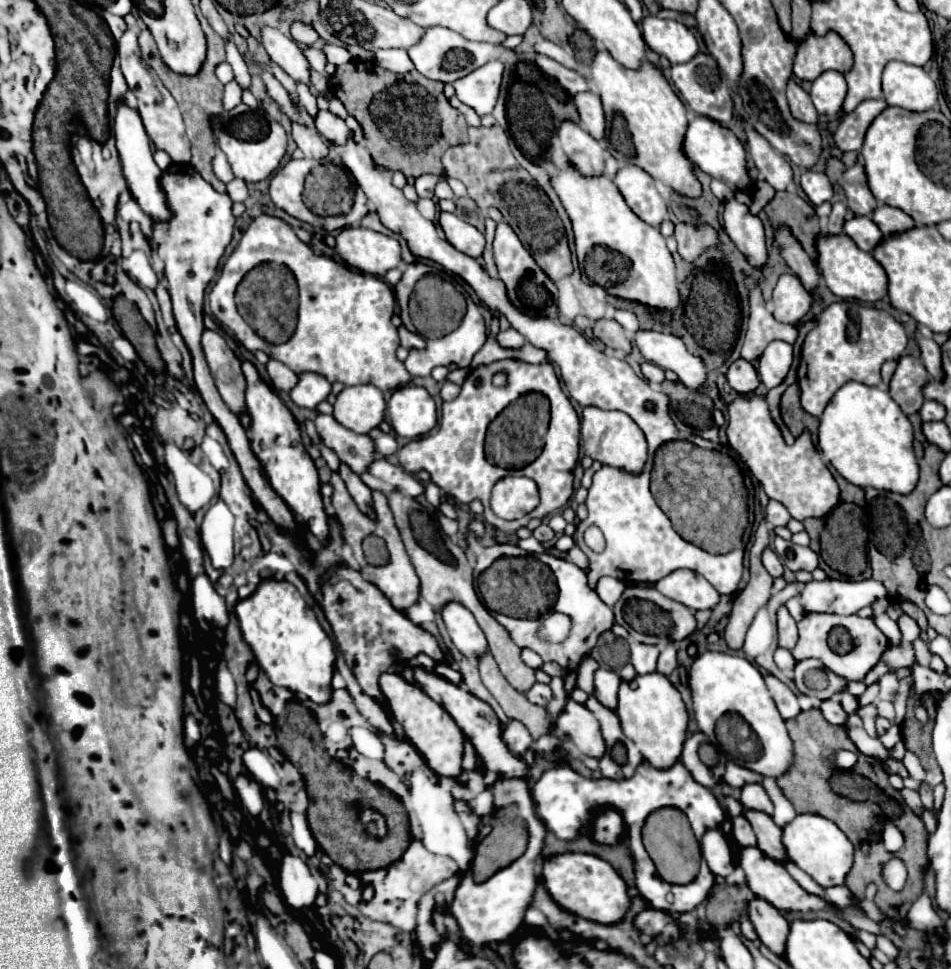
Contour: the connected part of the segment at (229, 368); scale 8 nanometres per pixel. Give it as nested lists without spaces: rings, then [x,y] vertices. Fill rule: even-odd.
[[[206,329],[202,333],[204,355],[216,387],[232,413],[244,411],[244,375],[238,357],[232,353],[228,343],[216,331]]]

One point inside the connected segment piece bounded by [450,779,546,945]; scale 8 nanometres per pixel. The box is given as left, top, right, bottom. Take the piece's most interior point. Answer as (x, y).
(491, 912)

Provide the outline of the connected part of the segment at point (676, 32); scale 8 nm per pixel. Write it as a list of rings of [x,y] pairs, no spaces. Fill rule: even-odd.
[[[648,15],[642,19],[642,37],[646,45],[658,55],[668,57],[672,65],[688,63],[698,55],[698,41],[694,33],[678,21]]]

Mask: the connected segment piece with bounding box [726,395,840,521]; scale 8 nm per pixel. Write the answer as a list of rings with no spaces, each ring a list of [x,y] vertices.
[[[758,395],[738,397],[734,403],[728,405],[728,413],[730,413],[730,421],[726,435],[730,447],[740,453],[752,475],[760,481],[766,495],[770,499],[780,501],[790,511],[792,519],[804,521],[808,517],[826,517],[830,509],[836,507],[840,489],[832,473],[820,459],[808,431],[804,431],[792,445],[787,445],[780,435],[780,429],[770,417],[764,397]]]

